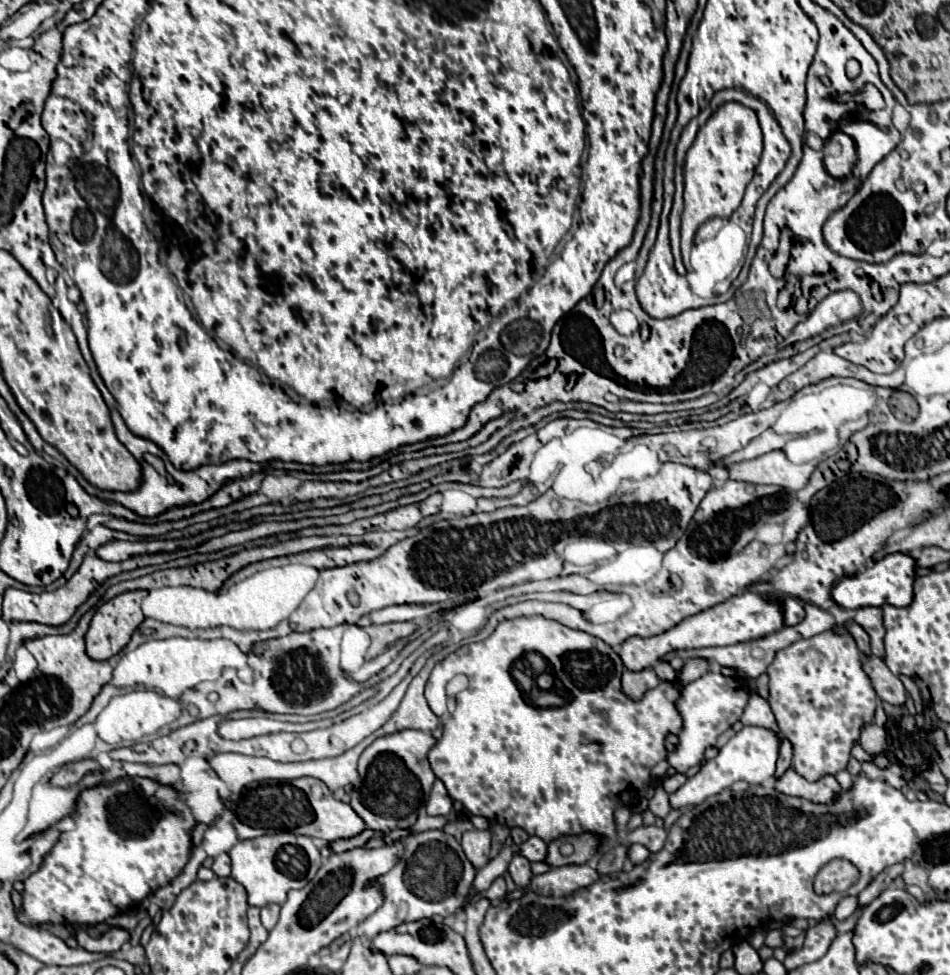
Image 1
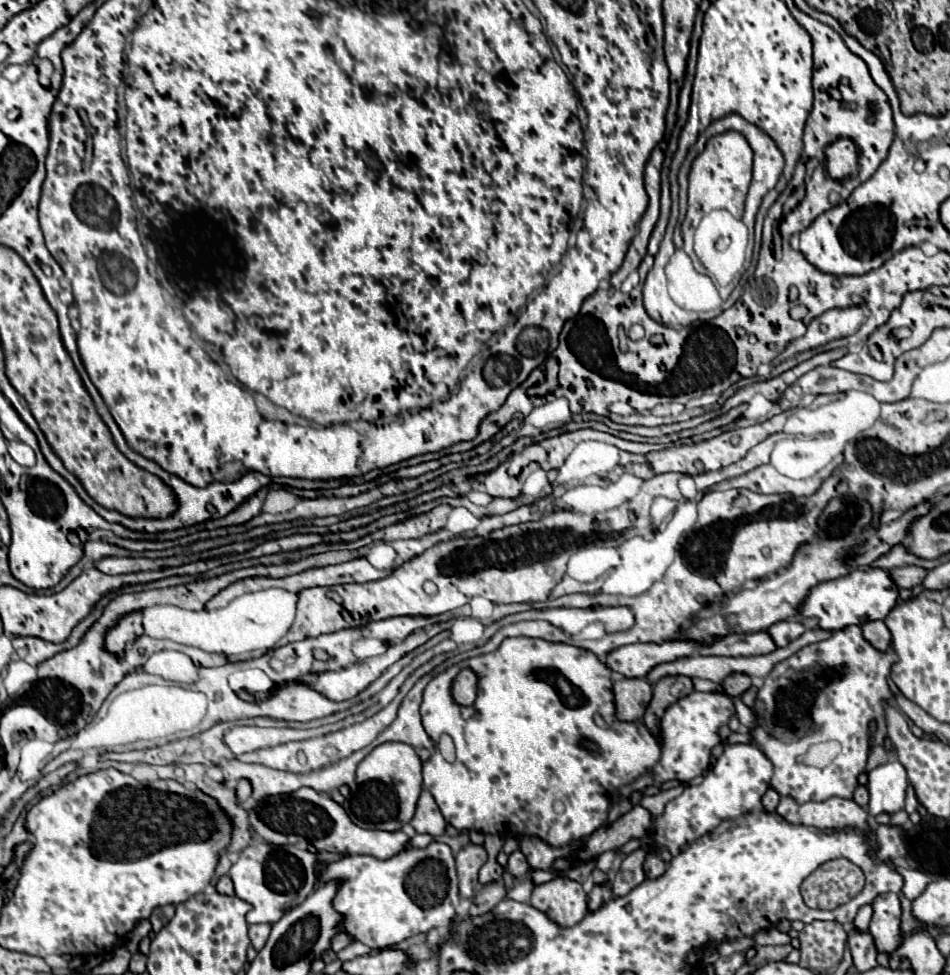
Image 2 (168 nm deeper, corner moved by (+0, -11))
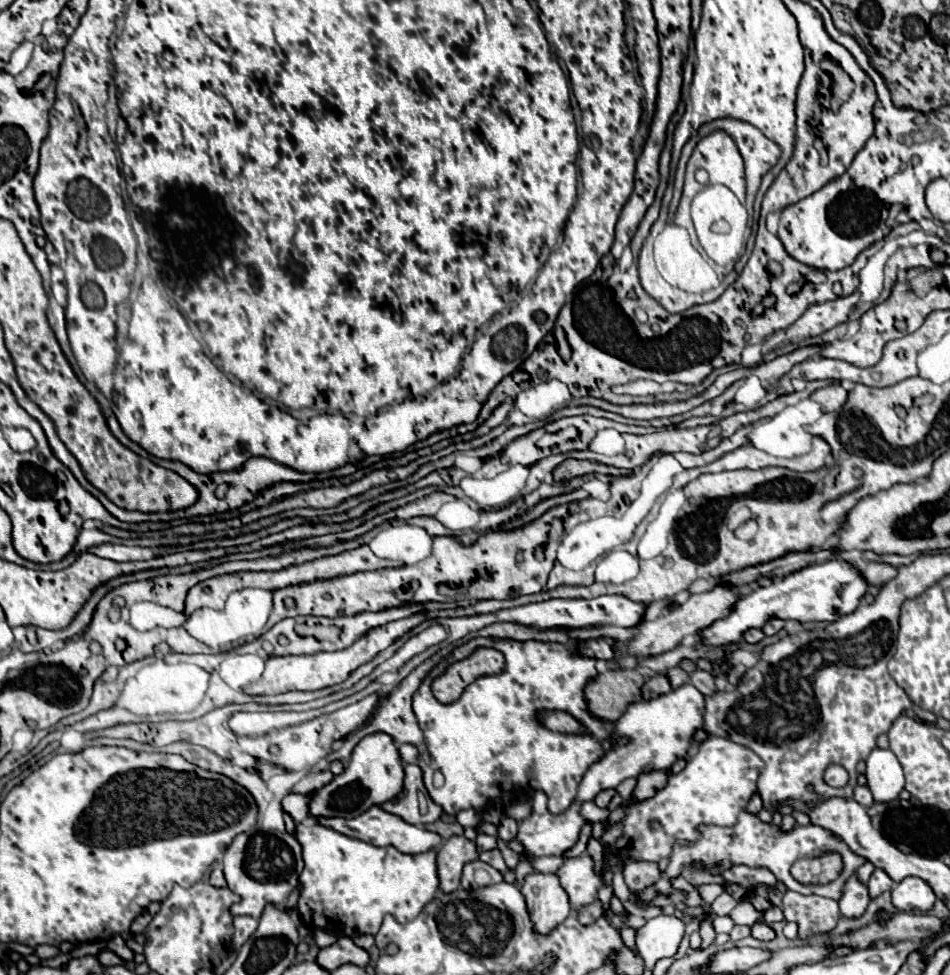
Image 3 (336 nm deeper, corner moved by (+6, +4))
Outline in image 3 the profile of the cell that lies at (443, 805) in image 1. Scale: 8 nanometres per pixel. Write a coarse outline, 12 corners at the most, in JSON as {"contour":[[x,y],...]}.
{"contour":[[404,764],[404,790],[382,810],[408,824],[440,818],[418,764]]}

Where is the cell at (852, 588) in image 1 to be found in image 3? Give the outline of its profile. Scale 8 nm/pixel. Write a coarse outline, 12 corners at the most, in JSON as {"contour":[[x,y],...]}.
{"contour":[[828,560],[742,594],[698,632],[738,644],[770,618],[834,622],[858,608],[866,580]]}

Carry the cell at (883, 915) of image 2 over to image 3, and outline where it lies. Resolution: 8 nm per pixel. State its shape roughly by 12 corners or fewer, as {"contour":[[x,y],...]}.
{"contour":[[876,868],[868,880],[870,896],[892,890],[890,880],[882,868]]}

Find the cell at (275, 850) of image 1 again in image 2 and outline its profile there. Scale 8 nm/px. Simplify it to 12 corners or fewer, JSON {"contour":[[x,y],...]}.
{"contour":[[254,843],[230,877],[252,905],[276,923],[314,889],[312,853]]}

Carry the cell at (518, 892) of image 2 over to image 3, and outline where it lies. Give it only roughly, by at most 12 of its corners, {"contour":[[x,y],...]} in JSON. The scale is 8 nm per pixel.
{"contour":[[562,856],[534,858],[538,872],[556,872],[566,860]]}

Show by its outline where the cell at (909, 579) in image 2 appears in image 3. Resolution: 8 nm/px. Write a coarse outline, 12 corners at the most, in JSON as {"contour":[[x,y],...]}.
{"contour":[[870,562],[862,576],[870,586],[882,586],[896,576],[896,568]]}

